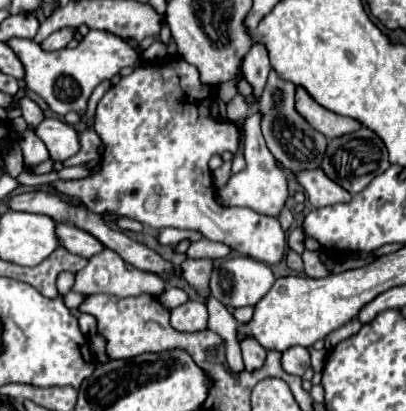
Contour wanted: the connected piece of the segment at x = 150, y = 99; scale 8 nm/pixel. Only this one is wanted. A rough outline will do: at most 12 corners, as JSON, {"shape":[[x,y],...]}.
{"shape":[[181,57],[97,105],[101,171],[55,193],[279,263],[275,217],[225,209],[211,155],[237,153]]}

